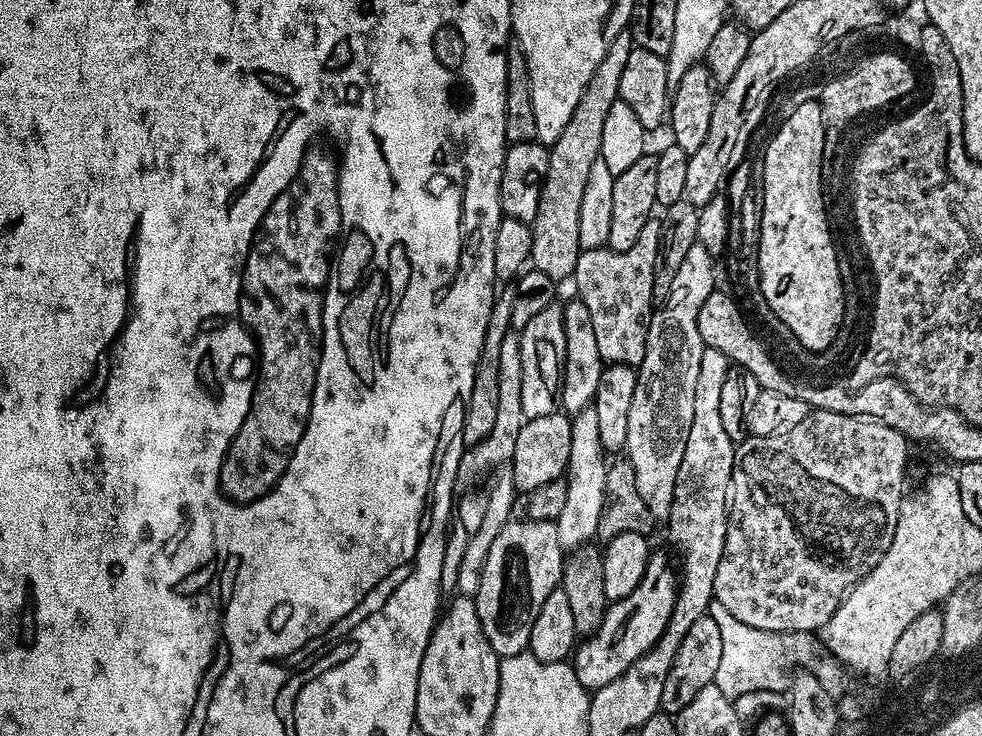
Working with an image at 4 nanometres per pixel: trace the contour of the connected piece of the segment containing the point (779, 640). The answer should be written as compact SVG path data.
M715 602L708 607L707 615L718 622L718 630L722 633L722 659L718 662L718 674L714 683L718 690L722 690L722 694L726 694L728 700L736 700L742 694L754 694L754 690L784 692L790 684L790 673L799 668L814 669L818 682L822 682L822 686L829 690L836 690L839 686L842 665L825 649L819 635L810 632L758 630L754 626L746 626L746 622L738 622L738 618L734 618L726 606Z

